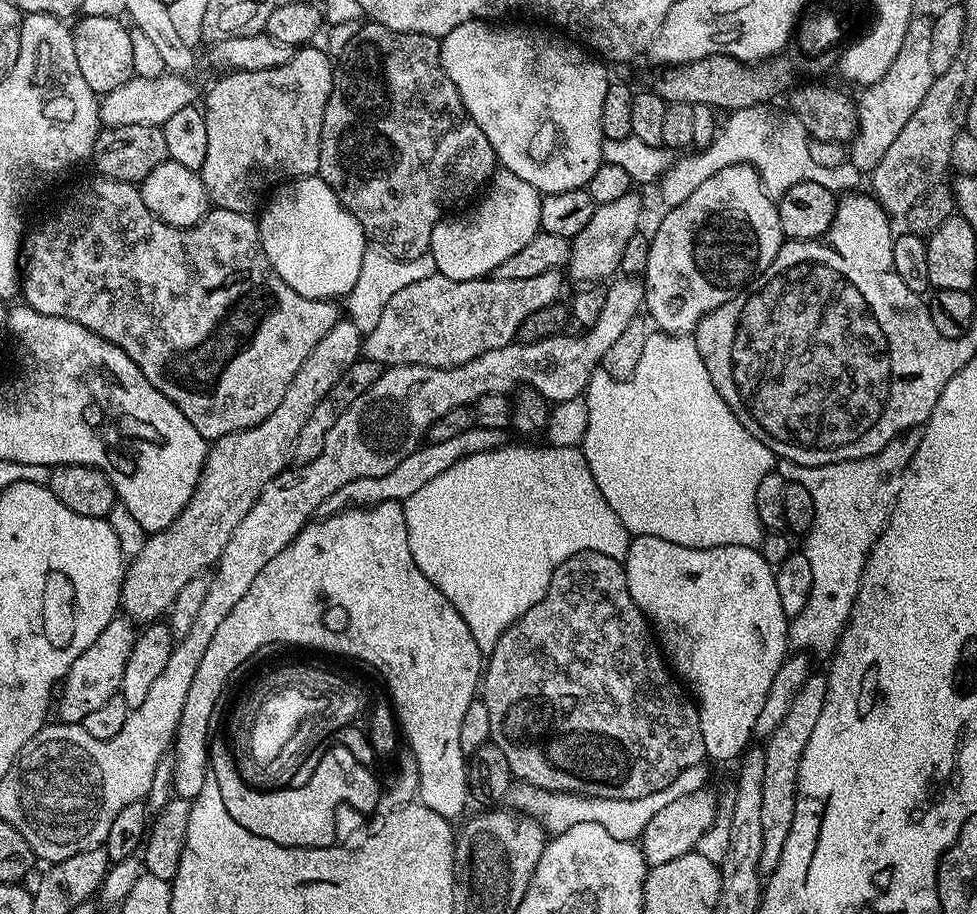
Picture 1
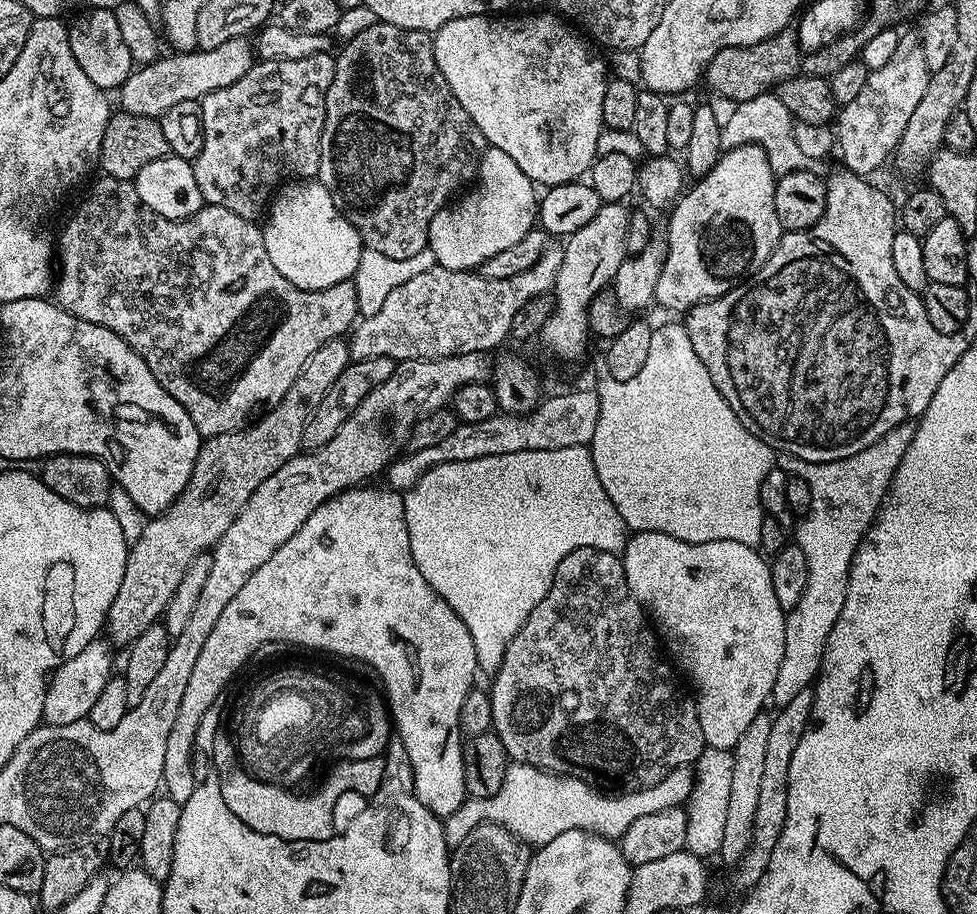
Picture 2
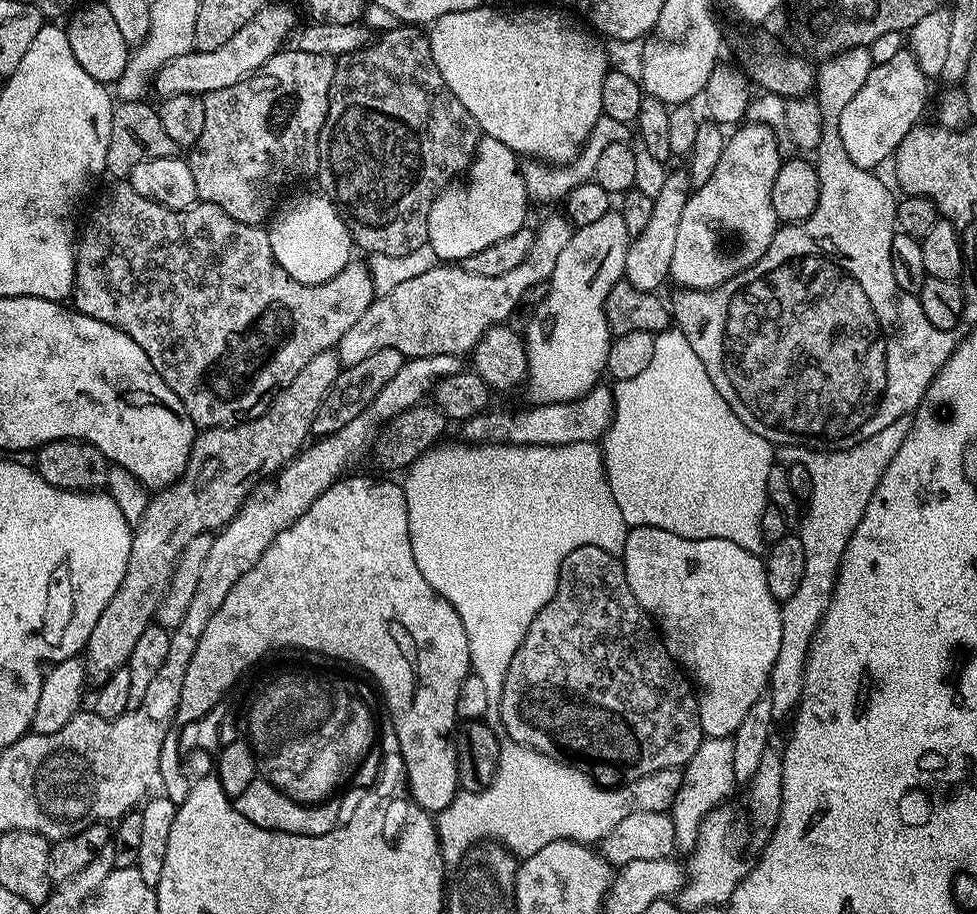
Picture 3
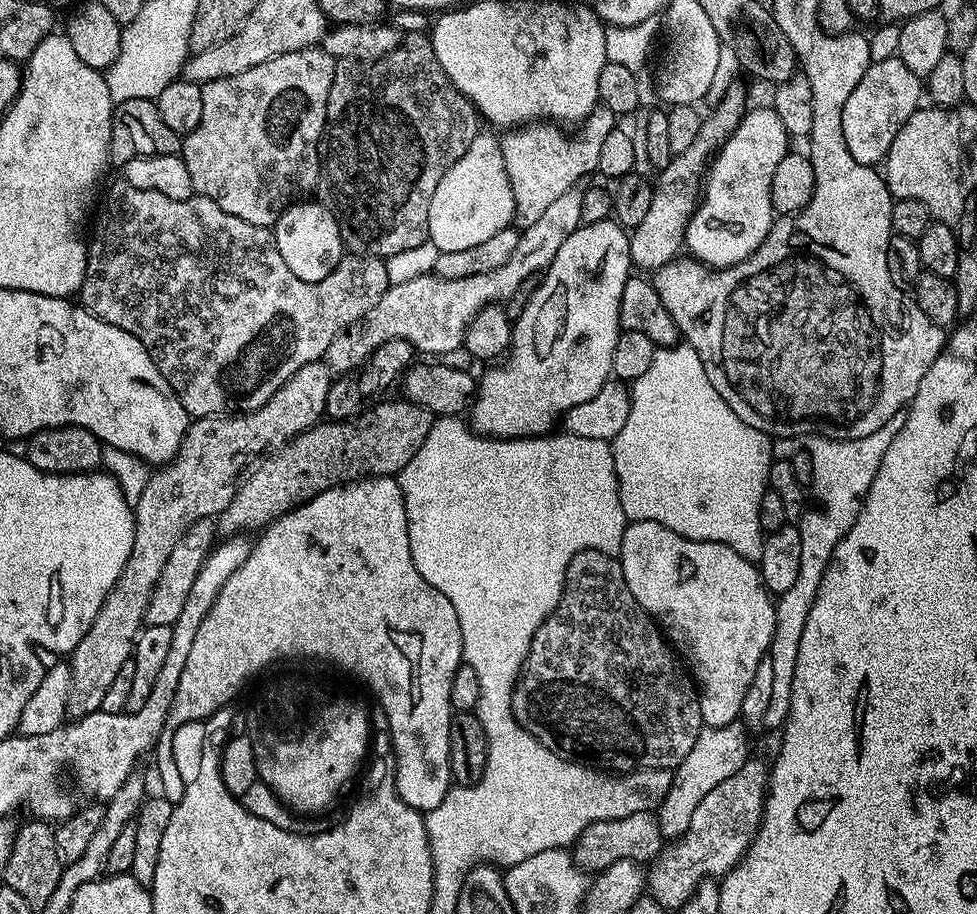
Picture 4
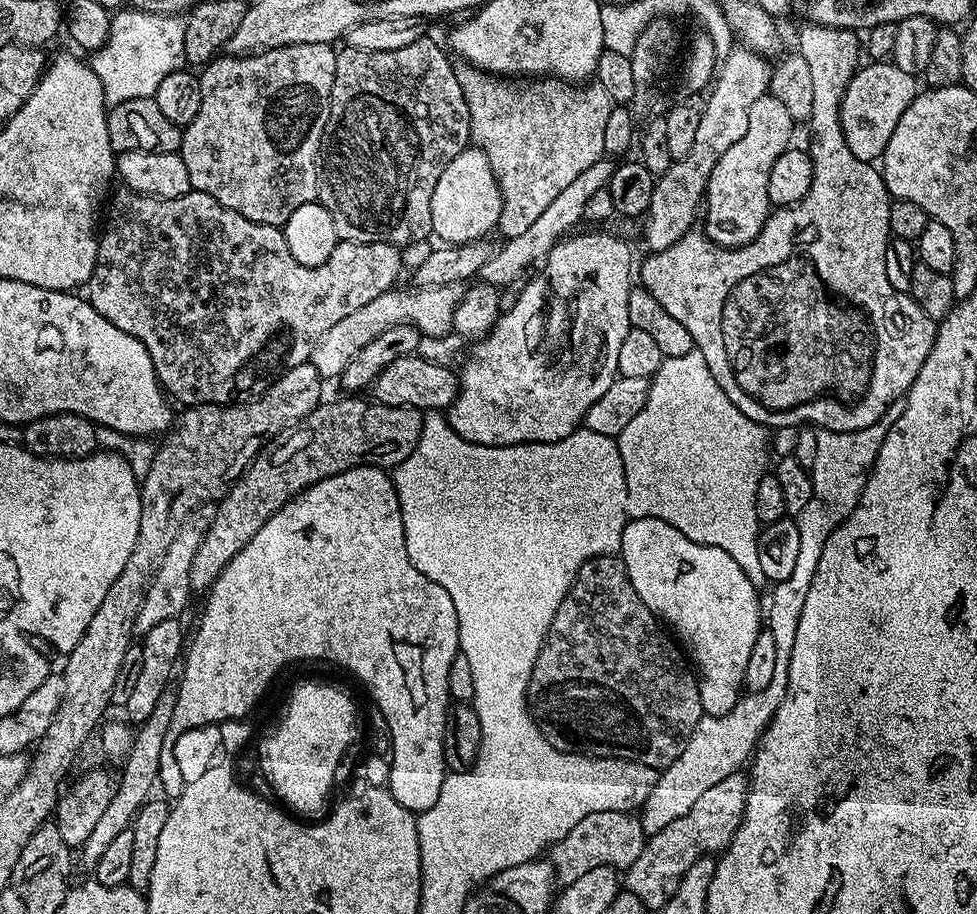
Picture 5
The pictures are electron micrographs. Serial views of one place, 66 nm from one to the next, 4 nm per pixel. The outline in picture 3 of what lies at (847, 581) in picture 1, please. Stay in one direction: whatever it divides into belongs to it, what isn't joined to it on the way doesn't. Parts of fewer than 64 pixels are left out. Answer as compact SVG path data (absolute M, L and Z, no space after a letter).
M912 416L894 418L894 422L874 434L874 438L866 438L866 442L858 442L858 446L850 446L837 452L813 450L797 443L775 445L774 456L781 465L801 464L806 466L806 470L810 470L810 482L814 482L814 490L799 521L801 524L798 535L802 550L806 554L806 571L802 573L802 586L794 590L789 600L780 604L782 646L778 650L774 670L768 679L773 721L780 722L780 719L787 712L789 715L800 702L808 651L820 620L830 606L842 554L846 554L846 546L854 530L858 530L862 514L866 514L870 494L874 494L886 466L890 466L894 454L898 454L902 442L906 442L906 434L912 431L912 421Z

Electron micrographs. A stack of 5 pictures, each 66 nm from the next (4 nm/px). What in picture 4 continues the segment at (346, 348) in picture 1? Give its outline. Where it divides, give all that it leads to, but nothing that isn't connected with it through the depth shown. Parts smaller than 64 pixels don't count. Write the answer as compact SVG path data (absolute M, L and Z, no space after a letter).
M315 360L302 366L302 370L293 374L258 410L231 416L201 416L189 423L176 457L149 475L146 490L134 505L136 529L130 558L126 558L126 566L118 582L114 582L110 594L106 594L106 602L102 602L98 618L94 618L90 630L84 632L82 642L78 642L78 646L70 653L72 689L68 699L69 717L79 718L89 716L91 712L101 711L102 698L106 698L110 682L118 678L118 670L122 670L122 666L129 663L134 655L136 638L144 624L146 606L150 606L150 598L162 574L162 566L166 566L166 558L170 558L170 550L174 550L174 542L178 542L184 531L194 522L207 516L219 517L220 512L226 510L226 506L230 506L230 498L234 498L238 481L257 457L267 453L269 449L275 450L280 445L288 443L293 436L305 432L325 415L324 407L328 401L333 379L334 373L327 363Z

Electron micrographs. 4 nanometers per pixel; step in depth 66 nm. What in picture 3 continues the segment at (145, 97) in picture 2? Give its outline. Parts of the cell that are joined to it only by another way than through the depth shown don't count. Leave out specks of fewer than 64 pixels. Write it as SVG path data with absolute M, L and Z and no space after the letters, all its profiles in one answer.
M269 2L262 10L258 10L258 14L254 14L254 18L250 18L250 22L246 22L246 26L242 26L242 30L238 30L238 34L234 34L234 38L229 38L228 41L222 42L222 46L218 46L218 50L206 50L205 52L193 50L182 54L178 58L174 58L170 62L166 62L164 66L156 71L154 92L157 92L157 97L163 98L165 96L173 96L174 94L205 96L207 92L226 90L226 86L234 86L234 82L238 82L244 79L244 77L252 75L275 52L281 51L297 27L297 24L298 21L296 21L295 14L286 5Z

